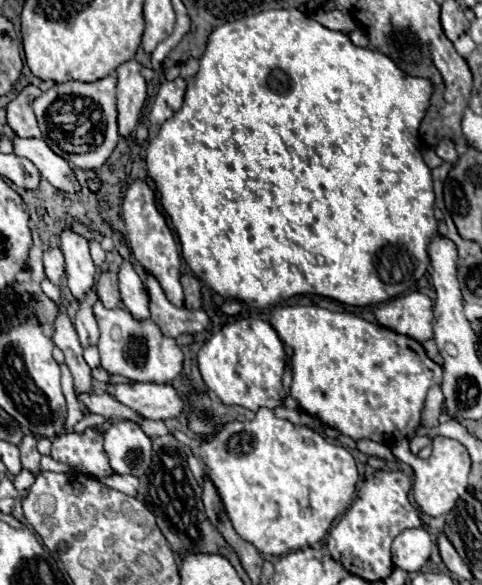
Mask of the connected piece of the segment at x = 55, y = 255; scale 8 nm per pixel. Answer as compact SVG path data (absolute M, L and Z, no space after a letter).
M52 247L50 251L44 253L44 267L46 267L46 275L54 285L62 283L64 277L64 255L58 247Z

